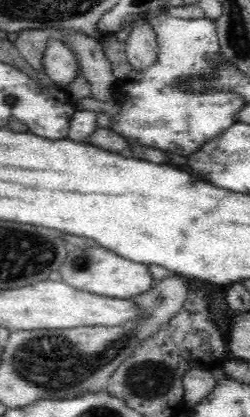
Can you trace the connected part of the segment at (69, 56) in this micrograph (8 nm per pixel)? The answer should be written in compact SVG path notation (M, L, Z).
M49 39L42 56L42 68L55 84L66 88L68 82L76 78L78 63L70 46L55 39Z

